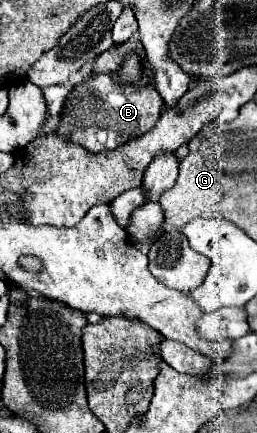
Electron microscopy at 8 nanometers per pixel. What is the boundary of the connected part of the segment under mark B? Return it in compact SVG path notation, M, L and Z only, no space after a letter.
M128 53L128 61L124 61L124 69L120 69L120 77L92 73L66 97L56 135L66 135L70 143L80 145L90 153L102 153L150 131L164 111L164 99L154 85L132 89L128 81L136 81L136 77L140 77L140 57L136 57L136 53Z

